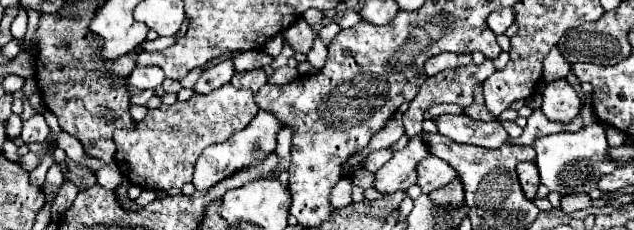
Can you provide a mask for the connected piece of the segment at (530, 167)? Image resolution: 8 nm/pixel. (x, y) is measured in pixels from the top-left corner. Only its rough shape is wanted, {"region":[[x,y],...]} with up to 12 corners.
{"region":[[520,161],[518,179],[534,199],[540,175],[534,161]]}

